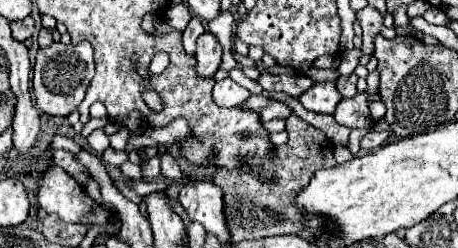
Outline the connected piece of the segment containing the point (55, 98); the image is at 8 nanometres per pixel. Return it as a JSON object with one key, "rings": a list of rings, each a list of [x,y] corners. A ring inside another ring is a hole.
{"rings":[[[53,42],[47,48],[39,48],[33,66],[33,94],[39,110],[51,116],[69,116],[81,104],[93,76],[95,76],[93,46],[89,42],[81,44]]]}

